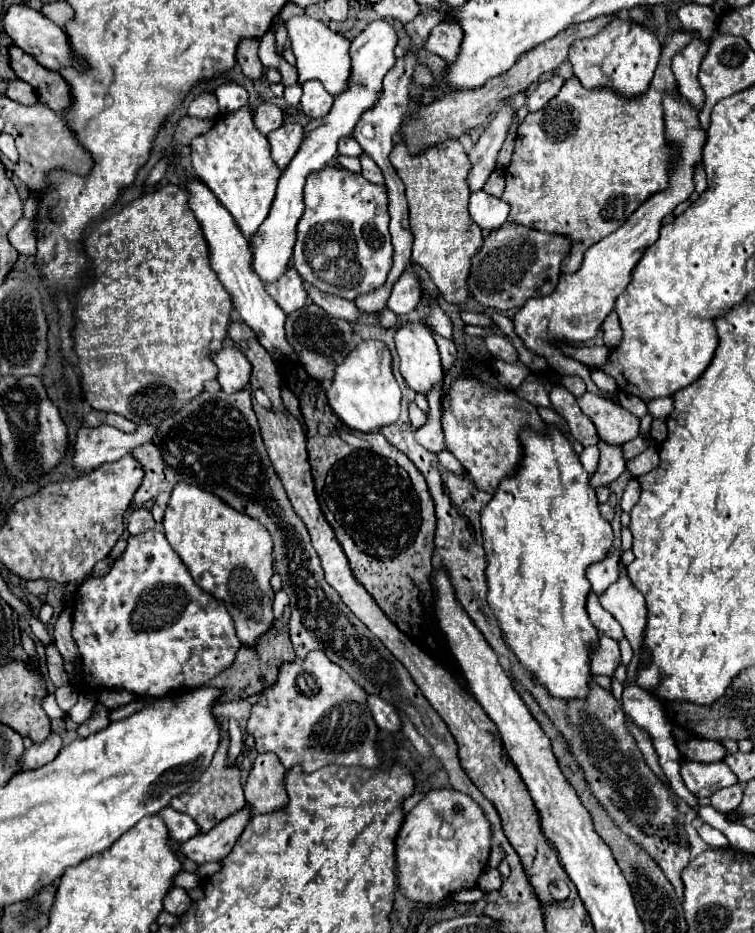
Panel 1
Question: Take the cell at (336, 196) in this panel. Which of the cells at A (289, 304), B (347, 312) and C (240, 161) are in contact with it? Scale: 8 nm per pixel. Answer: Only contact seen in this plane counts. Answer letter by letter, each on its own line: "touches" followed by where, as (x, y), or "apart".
A: touches (299, 274)
B: touches (330, 293)
C: apart

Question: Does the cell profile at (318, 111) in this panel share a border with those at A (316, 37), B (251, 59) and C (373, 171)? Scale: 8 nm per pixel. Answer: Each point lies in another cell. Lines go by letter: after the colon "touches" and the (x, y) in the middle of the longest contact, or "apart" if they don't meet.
A: touches (322, 85)
B: apart
C: apart

